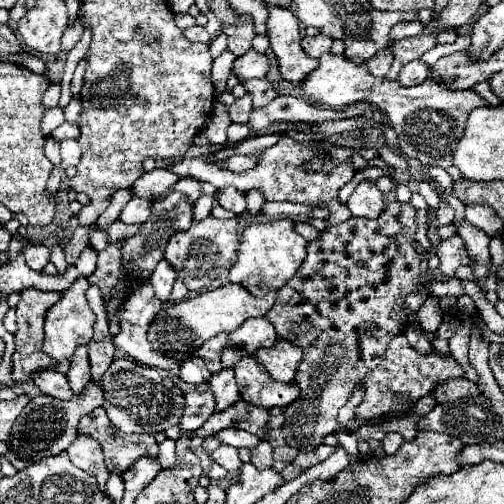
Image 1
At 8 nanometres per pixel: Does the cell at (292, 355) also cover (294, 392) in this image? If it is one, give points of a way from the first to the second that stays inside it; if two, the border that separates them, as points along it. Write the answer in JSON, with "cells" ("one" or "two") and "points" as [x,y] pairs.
{"cells":"two","points":[[254,355],[256,357],[256,360],[261,364],[261,367],[263,367],[263,369],[265,369],[265,371],[275,381],[283,383],[293,383]]}

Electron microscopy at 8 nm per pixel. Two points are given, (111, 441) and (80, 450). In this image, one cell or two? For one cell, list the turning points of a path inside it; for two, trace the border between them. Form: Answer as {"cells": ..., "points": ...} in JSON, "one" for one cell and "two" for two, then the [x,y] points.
{"cells":"two","points":[[78,435],[83,434],[84,436],[88,436],[88,438],[93,438],[100,442],[101,449],[103,450],[105,456],[106,466],[110,471]]}

